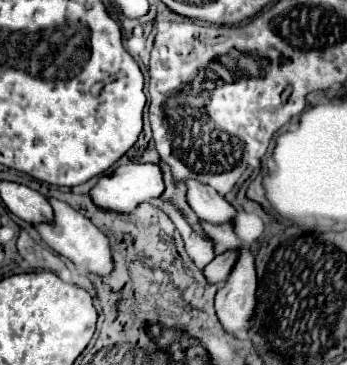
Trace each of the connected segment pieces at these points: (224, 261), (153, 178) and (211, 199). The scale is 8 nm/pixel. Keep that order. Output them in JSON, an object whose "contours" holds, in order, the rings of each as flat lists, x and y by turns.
{"contours":[[[226,251,224,255,218,255,212,259,212,263,208,263,204,267,204,277,210,285,222,285,228,275,230,275,230,269,232,265,236,263,236,253,234,251]],[[128,163,128,165,120,165,114,173,100,177,100,181,90,191,90,199,102,211,130,215,142,203,150,203,152,199,158,199,162,193,164,193,164,181,162,181,162,171,160,171,158,165]],[[188,179,186,187,188,187,186,193,188,205,200,219,206,219,210,223,224,223,236,217,236,209,216,189,196,179]]]}

